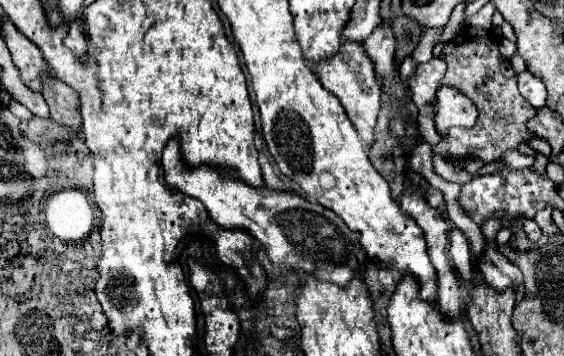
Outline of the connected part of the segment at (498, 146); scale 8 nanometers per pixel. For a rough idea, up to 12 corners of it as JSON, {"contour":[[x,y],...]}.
{"contour":[[448,41],[440,85],[478,109],[432,153],[492,163],[532,137],[498,41]]}

